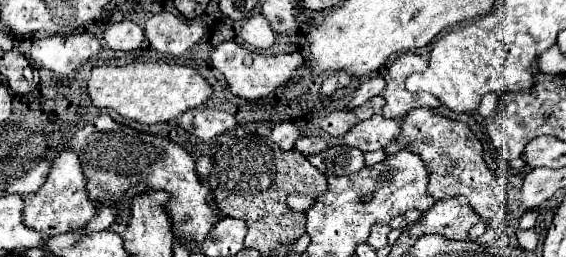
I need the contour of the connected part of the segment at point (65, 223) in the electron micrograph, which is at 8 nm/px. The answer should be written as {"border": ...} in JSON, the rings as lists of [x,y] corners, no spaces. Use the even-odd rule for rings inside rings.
{"border":[[[64,147],[62,151],[56,153],[44,185],[36,193],[24,197],[22,221],[24,225],[30,225],[34,231],[42,233],[44,237],[54,237],[60,233],[80,231],[96,213],[98,213],[98,205],[88,197],[86,177],[80,159],[76,157],[74,149]]]}

